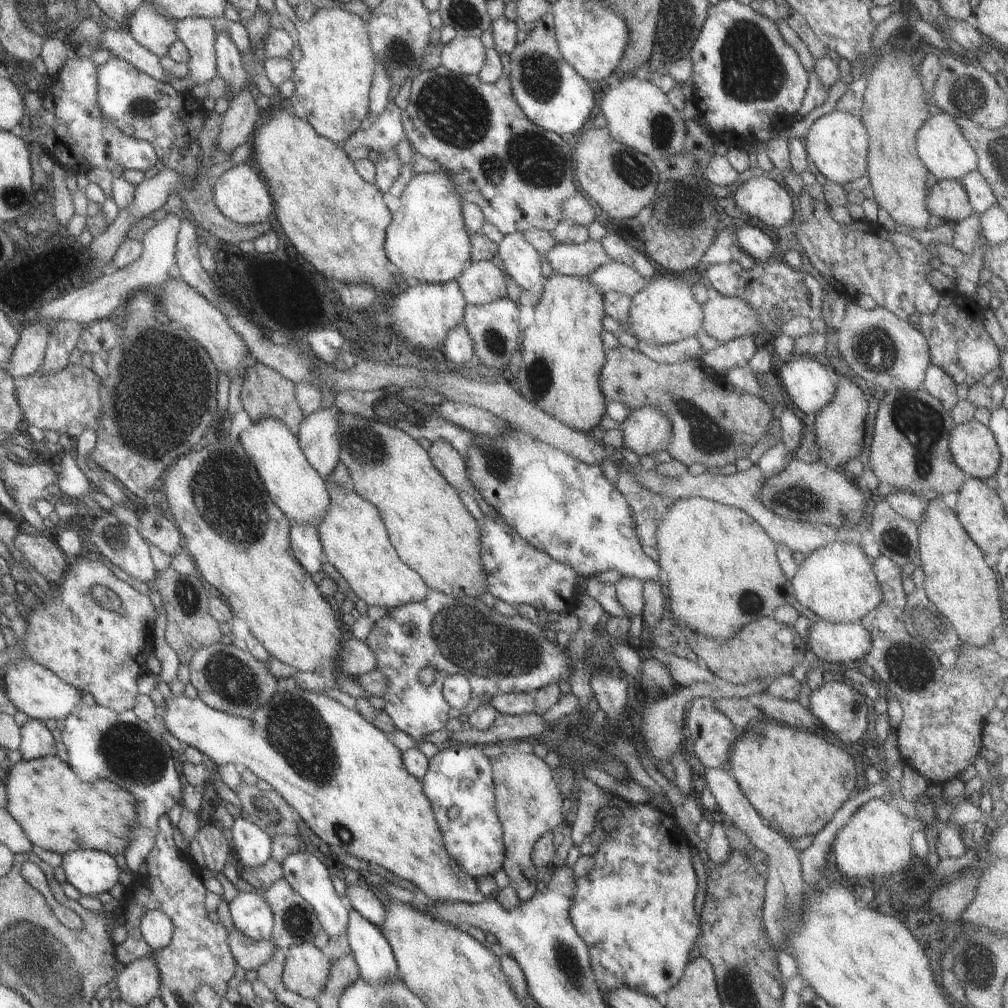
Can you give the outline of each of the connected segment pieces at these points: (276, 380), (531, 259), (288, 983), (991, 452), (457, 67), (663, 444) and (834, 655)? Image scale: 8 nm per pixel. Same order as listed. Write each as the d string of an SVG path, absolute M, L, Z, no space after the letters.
M255 362L254 366L248 370L248 374L244 376L244 379L241 380L242 390L241 390L241 402L244 410L249 414L250 418L257 420L258 418L272 418L280 419L280 422L284 426L288 426L292 430L292 434L297 434L300 423L305 419L298 401L296 400L296 394L294 392L294 383L288 380L285 376L278 374L276 370L260 362Z
M522 231L504 235L498 243L498 256L502 258L504 274L508 274L523 290L543 278L540 268L542 256L532 244L524 240Z
M313 942L285 950L281 981L286 989L307 999L318 998L330 974L331 961Z
M971 420L957 424L949 434L949 450L953 463L962 472L978 480L995 476L1001 454L988 426Z
M457 34L445 44L440 64L456 75L477 75L486 64L486 49L479 37Z
M643 406L631 410L622 425L622 448L638 456L652 456L667 450L672 440L672 424L660 408Z
M812 617L813 624L808 630L809 650L815 654L820 662L830 662L848 666L858 665L868 654L872 646L872 636L862 624L858 623L833 623L823 618Z

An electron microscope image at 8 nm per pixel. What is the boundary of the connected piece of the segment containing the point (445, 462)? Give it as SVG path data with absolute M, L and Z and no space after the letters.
M434 440L427 448L432 466L444 476L444 480L452 486L458 494L470 494L476 496L476 490L472 482L468 480L463 458L458 450L452 448L452 444L444 440Z

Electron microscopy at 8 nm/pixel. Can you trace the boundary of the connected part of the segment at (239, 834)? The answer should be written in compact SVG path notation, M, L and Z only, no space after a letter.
M235 815L227 834L242 868L256 868L271 857L273 837L248 818Z

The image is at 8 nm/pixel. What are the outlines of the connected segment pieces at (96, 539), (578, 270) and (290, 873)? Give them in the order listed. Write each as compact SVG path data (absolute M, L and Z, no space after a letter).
M110 511L102 516L94 516L94 524L90 526L88 538L89 545L93 545L99 555L112 562L116 568L120 568L124 574L132 576L134 580L148 583L155 578L157 570L150 554L150 544L140 536L134 526L123 523Z
M590 239L582 244L558 243L543 252L542 256L548 260L553 272L568 276L590 274L602 264L610 262L602 248L602 242Z
M307 850L290 854L290 856L287 856L281 862L281 865L284 880L287 880L288 884L290 884L290 886L312 906L312 910L316 912L316 916L318 916L318 920L320 920L320 930L325 930L326 936L330 938L338 938L338 936L346 934L350 908L334 890L328 868Z

